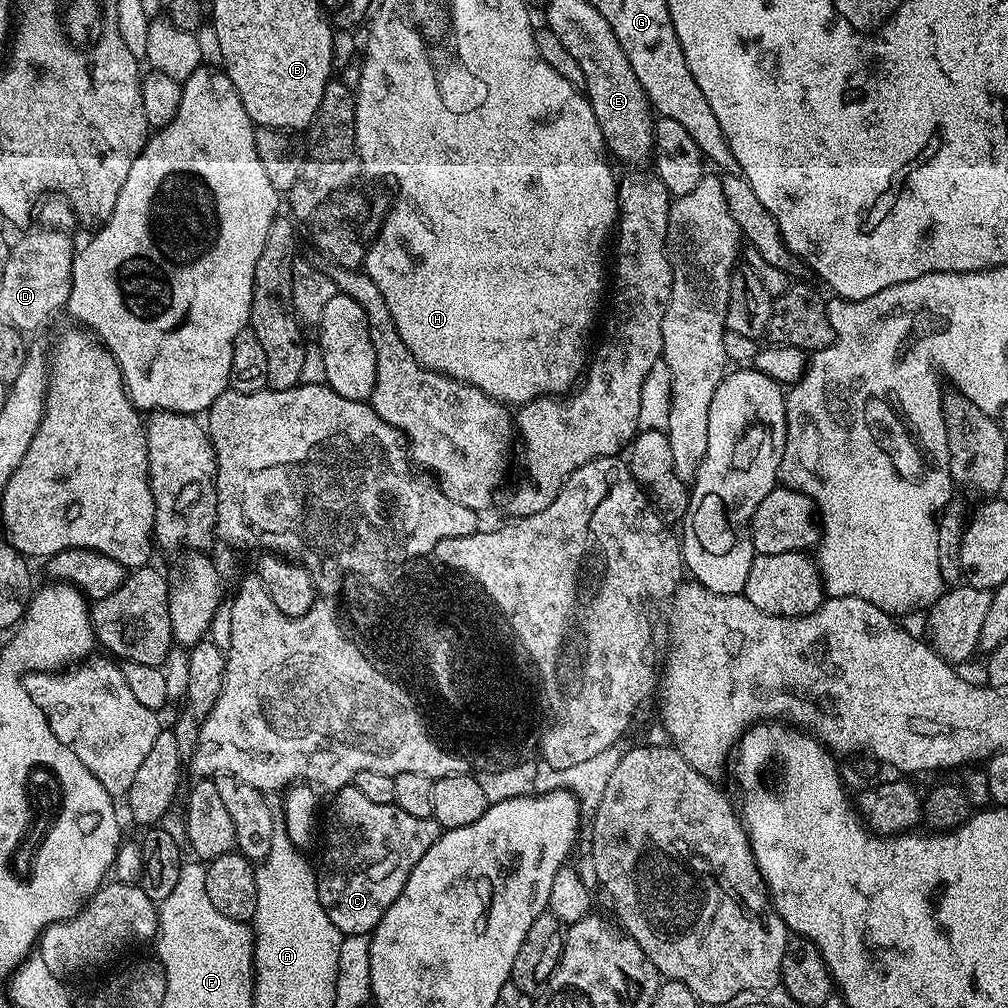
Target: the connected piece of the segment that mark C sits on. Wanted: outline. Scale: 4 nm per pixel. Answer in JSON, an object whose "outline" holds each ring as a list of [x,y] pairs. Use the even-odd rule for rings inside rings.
{"outline":[[[355,783],[344,788],[335,789],[332,805],[328,808],[328,817],[323,817],[324,853],[320,856],[320,868],[316,872],[316,889],[322,902],[322,910],[326,910],[326,918],[334,922],[334,926],[344,936],[368,936],[378,926],[378,922],[390,910],[390,906],[402,894],[406,882],[410,878],[410,870],[422,862],[422,854],[434,846],[440,837],[441,827],[432,818],[414,818],[414,814],[406,814],[397,804],[379,804],[370,802],[356,788]]]}

